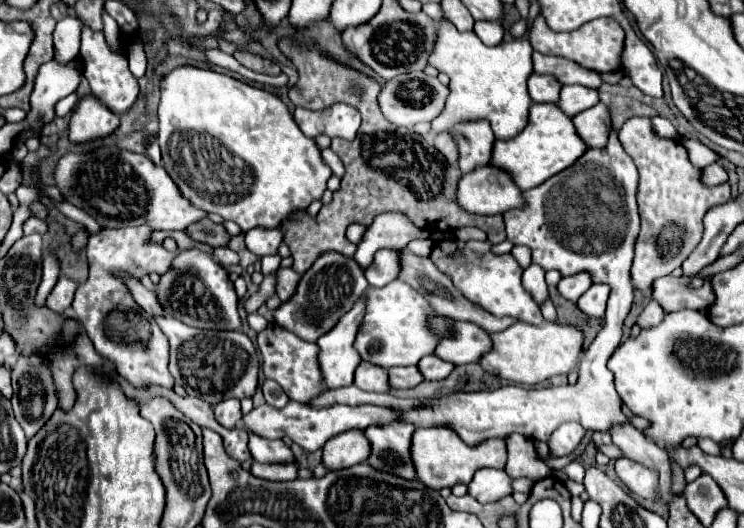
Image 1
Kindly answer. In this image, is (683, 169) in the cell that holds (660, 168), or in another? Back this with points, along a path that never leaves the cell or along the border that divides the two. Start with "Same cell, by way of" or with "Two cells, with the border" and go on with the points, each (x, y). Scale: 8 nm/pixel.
Same cell, by way of (671, 164)

